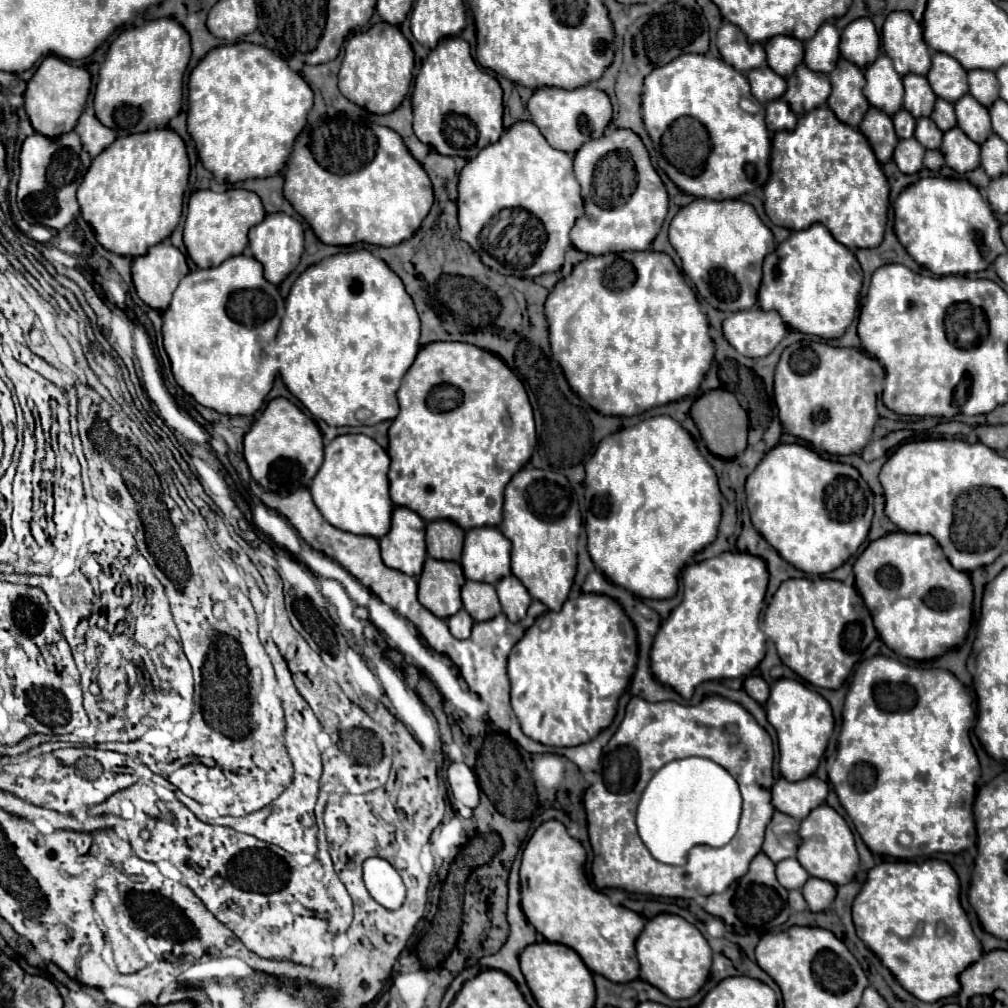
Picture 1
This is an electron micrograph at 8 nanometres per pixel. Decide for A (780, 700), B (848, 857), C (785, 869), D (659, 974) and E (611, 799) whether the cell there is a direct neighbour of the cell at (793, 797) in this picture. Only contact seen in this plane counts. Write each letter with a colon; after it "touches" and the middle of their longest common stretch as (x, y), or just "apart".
A: touches (796, 780)
B: touches (812, 809)
C: apart
D: apart
E: touches (771, 796)

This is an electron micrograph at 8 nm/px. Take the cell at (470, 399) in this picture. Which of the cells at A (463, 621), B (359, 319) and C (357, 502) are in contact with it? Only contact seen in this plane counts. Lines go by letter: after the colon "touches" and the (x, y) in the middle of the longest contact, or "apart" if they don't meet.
A: apart
B: touches (400, 384)
C: touches (388, 478)

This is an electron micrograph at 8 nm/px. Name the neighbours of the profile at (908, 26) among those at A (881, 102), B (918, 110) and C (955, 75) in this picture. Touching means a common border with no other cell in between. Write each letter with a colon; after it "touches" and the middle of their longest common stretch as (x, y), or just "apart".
A: touches (892, 63)
B: touches (914, 73)
C: touches (930, 64)

